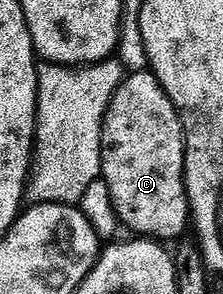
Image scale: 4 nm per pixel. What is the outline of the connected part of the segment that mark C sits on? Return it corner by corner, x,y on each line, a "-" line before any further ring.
153,71
145,73
132,73
123,80
122,86
114,93
112,103
106,112
106,122
102,124
102,176
111,191
111,199
114,201
114,209
119,222
130,229
135,229
135,234
145,235
150,239
166,239
162,237
174,237
178,239
187,232
186,223
191,220
190,203
186,196
186,134
182,124
181,116
174,105
168,99
164,87
158,82
158,76

